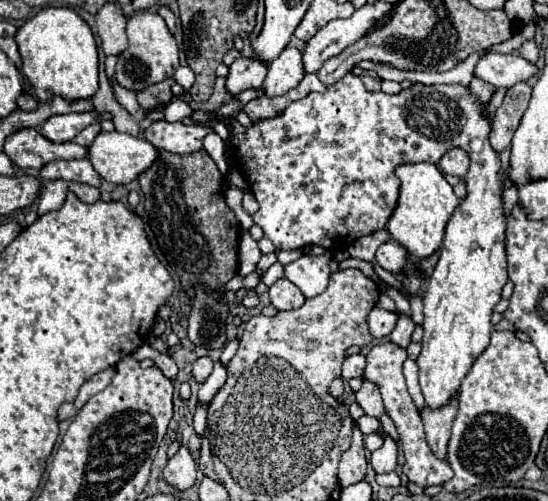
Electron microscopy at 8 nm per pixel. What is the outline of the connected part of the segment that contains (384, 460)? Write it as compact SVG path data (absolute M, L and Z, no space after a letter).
M385 433L383 435L383 445L377 451L373 451L373 455L371 455L371 465L373 465L375 473L391 473L397 465L397 453L399 453L397 441L393 441Z

